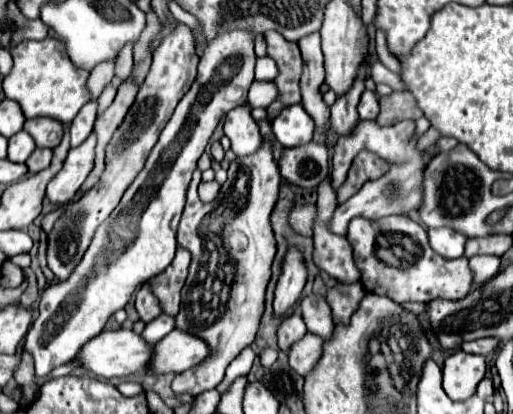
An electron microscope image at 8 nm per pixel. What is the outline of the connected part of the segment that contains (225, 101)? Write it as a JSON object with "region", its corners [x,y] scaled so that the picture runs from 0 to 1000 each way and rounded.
{"region":[[[480,75],[437,80],[402,109],[402,123],[394,128],[390,157],[386,157],[386,191],[370,210],[370,220],[359,229],[359,239],[347,249],[335,287],[316,312],[316,326],[308,345],[300,350],[281,408],[261,432],[261,442],[250,452],[250,461],[242,466],[222,514],[187,553],[187,568],[168,616],[160,621],[160,630],[152,635],[136,674],[125,684],[105,684],[82,708],[78,761],[47,819],[47,848],[62,857],[74,915],[94,911],[109,886],[140,872],[160,843],[160,833],[168,833],[179,814],[199,804],[207,775],[222,761],[222,751],[238,746],[250,732],[253,713],[261,708],[269,688],[304,669],[335,635],[339,611],[343,611],[343,548],[347,548],[347,534],[335,534],[335,529],[347,524],[359,505],[363,457],[382,408],[382,389],[398,370],[398,355],[413,316],[421,312],[429,283],[480,244],[483,215],[495,196],[495,152],[499,152],[495,89]]]}

